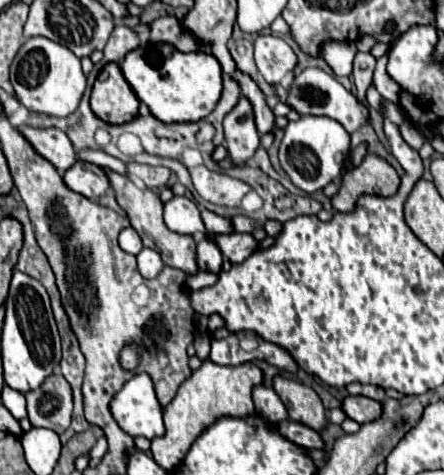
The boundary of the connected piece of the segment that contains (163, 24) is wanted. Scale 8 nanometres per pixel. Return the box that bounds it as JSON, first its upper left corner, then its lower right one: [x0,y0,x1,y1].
[150,17,202,53]

